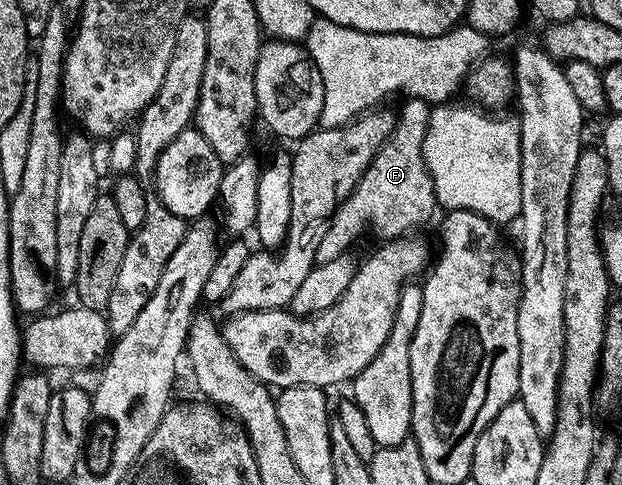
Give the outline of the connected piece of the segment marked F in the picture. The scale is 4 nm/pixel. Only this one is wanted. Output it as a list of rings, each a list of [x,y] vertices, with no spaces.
[[[408,98],[405,103],[407,104],[404,105],[403,112],[401,110],[398,112],[395,129],[390,138],[387,139],[387,144],[380,149],[377,157],[373,157],[369,169],[361,177],[361,181],[356,185],[353,194],[344,203],[340,203],[339,210],[336,211],[334,219],[331,220],[322,245],[322,250],[328,256],[342,256],[346,252],[343,250],[353,246],[355,239],[361,238],[370,227],[380,235],[380,240],[383,241],[406,236],[408,233],[414,232],[411,231],[414,227],[429,222],[431,214],[437,211],[433,181],[429,177],[427,166],[423,160],[423,142],[429,125],[431,107],[423,99]]]

